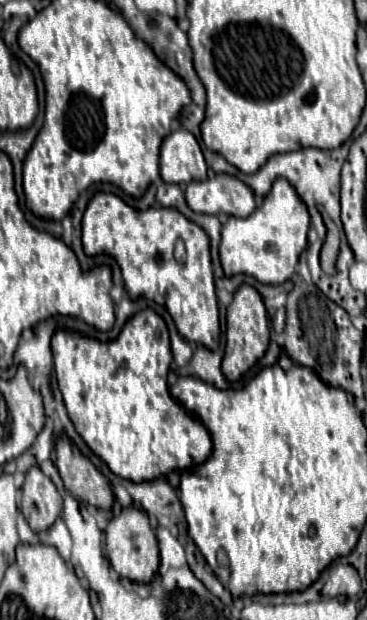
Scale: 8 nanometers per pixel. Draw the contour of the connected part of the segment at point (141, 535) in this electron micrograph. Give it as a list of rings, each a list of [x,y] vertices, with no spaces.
[[[125,508],[121,516],[109,520],[105,530],[105,546],[107,546],[107,558],[121,578],[139,584],[149,584],[155,580],[159,568],[159,548],[149,518],[143,512],[139,512],[137,508]]]

